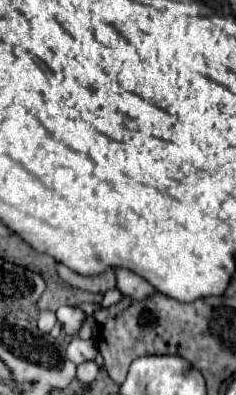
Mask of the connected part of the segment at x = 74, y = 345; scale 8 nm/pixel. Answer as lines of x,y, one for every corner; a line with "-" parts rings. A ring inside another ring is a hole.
74,336
68,344
68,358
74,362
74,364
82,364
82,362
88,362
88,360
94,360
98,354
98,348
96,348
96,342
94,340
82,340
78,336

